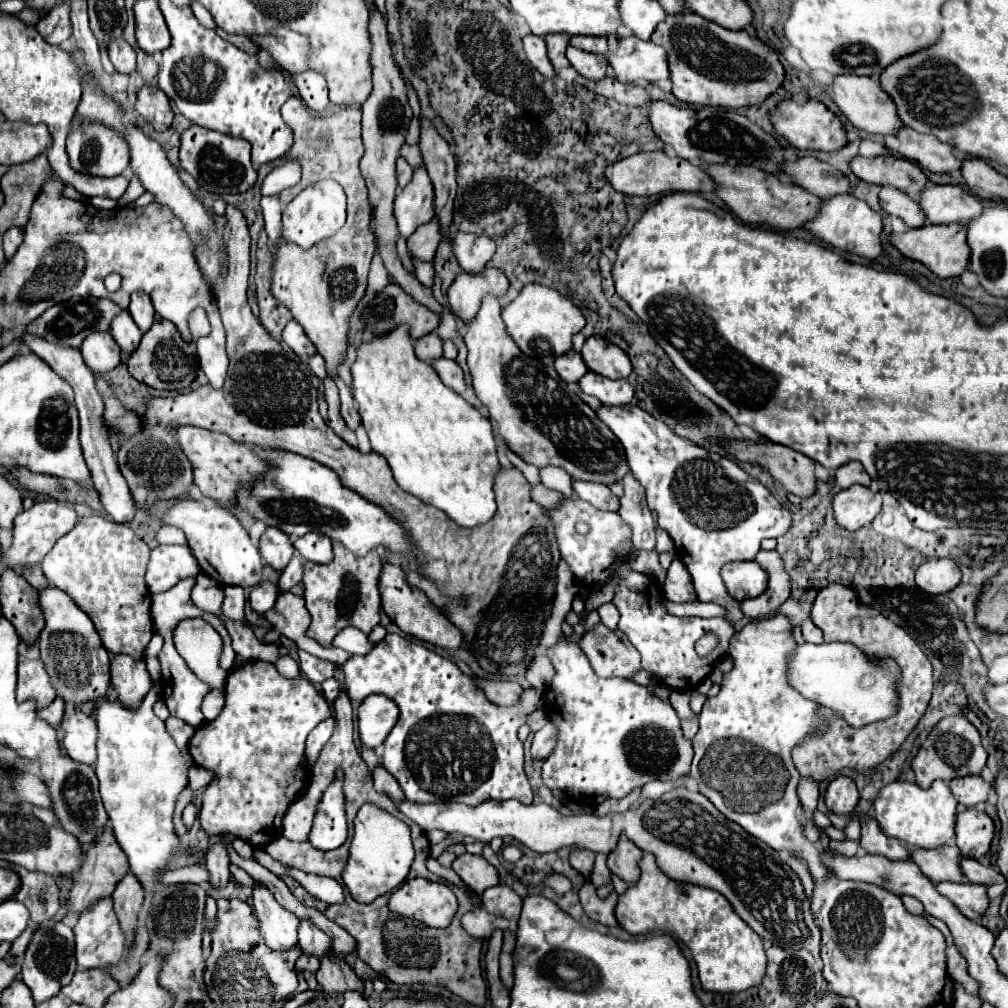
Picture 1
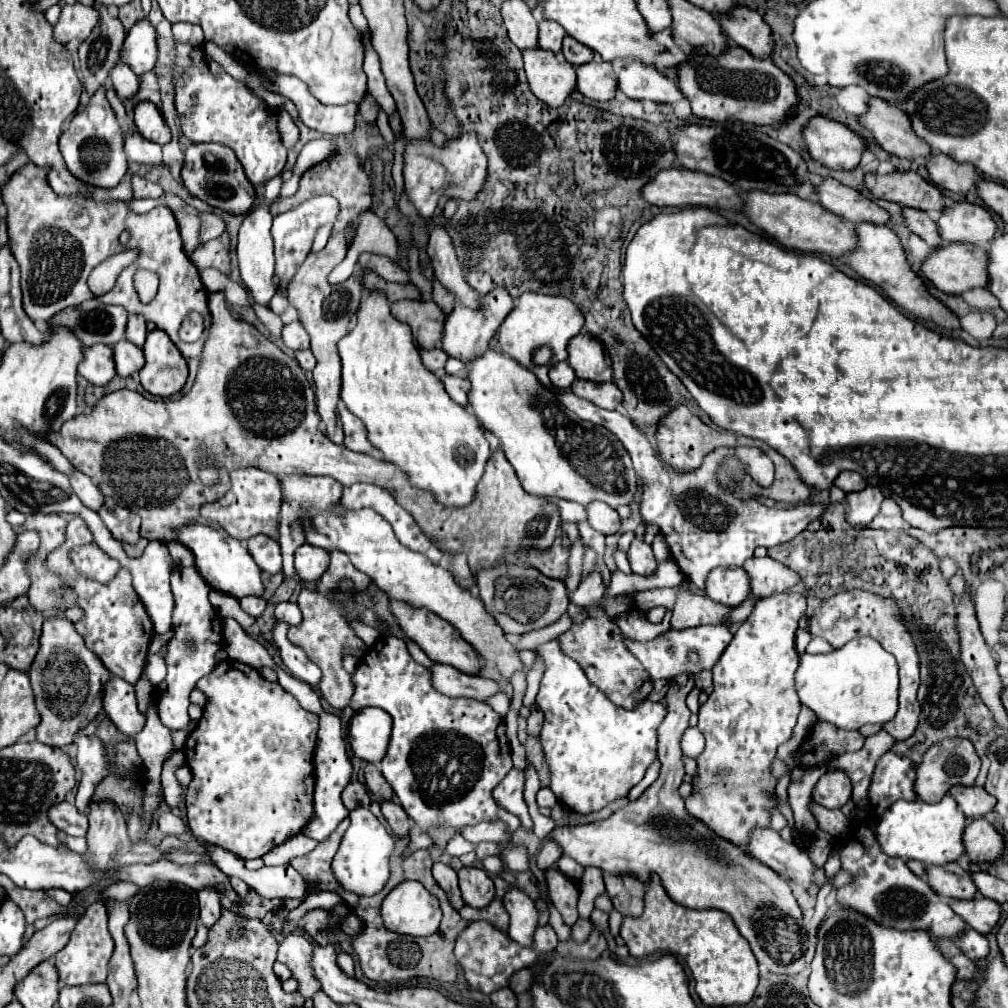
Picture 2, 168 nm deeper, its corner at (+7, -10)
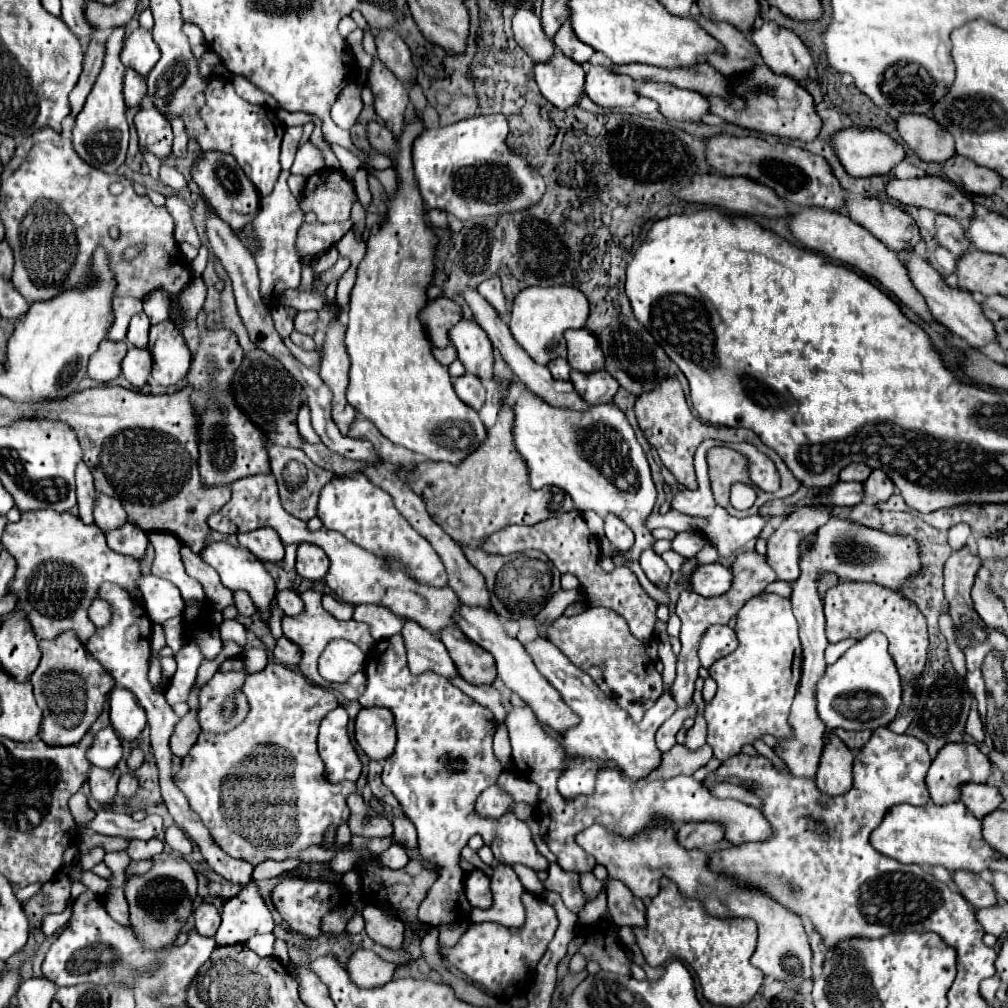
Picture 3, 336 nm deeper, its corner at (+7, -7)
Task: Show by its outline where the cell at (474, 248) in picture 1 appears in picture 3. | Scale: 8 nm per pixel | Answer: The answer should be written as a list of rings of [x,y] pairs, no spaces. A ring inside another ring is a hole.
[[[492,277],[492,279],[486,279],[478,285],[478,291],[482,297],[486,297],[486,301],[498,309],[498,313],[502,315],[506,311],[506,303],[504,303],[504,295],[502,295],[502,283],[498,277]]]

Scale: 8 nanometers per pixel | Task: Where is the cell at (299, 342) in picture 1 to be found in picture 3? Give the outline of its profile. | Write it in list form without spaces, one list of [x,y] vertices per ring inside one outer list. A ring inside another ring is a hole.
[[[316,311],[298,313],[296,319],[294,319],[294,329],[312,337],[316,333],[316,329],[318,329],[318,313]]]

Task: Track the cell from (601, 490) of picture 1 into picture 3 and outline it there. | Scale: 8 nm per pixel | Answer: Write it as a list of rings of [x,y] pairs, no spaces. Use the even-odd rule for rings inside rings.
[[[616,515],[604,517],[604,533],[610,539],[610,543],[616,545],[620,551],[628,551],[634,543],[632,529],[622,519],[618,519]]]

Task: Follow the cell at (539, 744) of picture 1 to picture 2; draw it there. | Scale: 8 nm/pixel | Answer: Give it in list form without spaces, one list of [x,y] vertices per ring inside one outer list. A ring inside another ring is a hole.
[[[510,770],[508,776],[494,788],[494,800],[504,810],[520,818],[524,832],[532,832],[532,818],[528,814],[528,806],[524,802],[522,792],[524,792],[524,772]]]

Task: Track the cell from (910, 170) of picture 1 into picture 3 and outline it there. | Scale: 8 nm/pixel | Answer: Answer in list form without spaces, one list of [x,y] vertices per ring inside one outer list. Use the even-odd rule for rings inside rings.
[[[916,177],[916,179],[890,179],[886,183],[886,195],[902,205],[926,207],[936,213],[950,215],[956,221],[966,221],[974,213],[972,201],[954,187],[954,183],[942,177]]]

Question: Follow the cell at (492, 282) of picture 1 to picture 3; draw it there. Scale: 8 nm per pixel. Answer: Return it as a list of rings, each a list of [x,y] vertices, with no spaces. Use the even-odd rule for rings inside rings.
[[[460,319],[448,333],[450,343],[458,351],[458,359],[468,373],[476,377],[492,377],[492,343],[486,331],[474,319]]]

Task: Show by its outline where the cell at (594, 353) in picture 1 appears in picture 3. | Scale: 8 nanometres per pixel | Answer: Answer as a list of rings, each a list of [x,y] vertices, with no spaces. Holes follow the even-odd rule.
[[[568,329],[564,337],[568,345],[568,363],[572,369],[582,373],[604,369],[602,349],[588,329]]]

